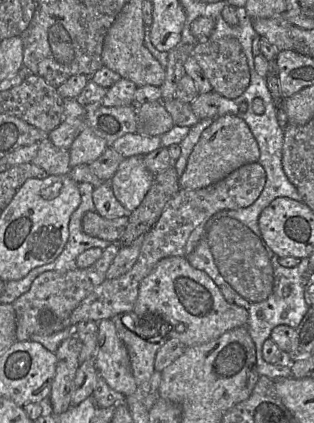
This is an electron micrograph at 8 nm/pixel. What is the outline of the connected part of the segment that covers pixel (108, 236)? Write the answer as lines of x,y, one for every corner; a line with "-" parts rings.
88,211
82,218
82,230
85,234
111,243
120,241
128,225
128,217
107,219
97,211

